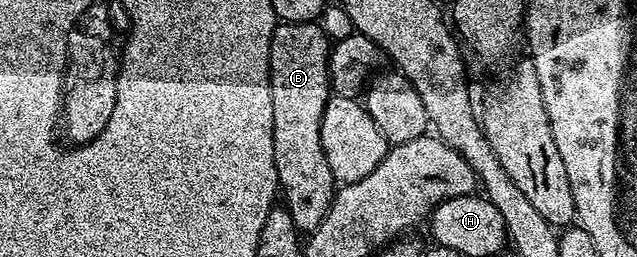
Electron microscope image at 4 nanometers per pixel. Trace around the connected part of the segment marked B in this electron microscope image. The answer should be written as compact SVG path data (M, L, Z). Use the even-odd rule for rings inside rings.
M286 21L277 24L270 39L270 95L274 99L274 167L280 180L279 192L288 214L301 234L313 233L330 207L338 183L332 178L330 163L322 151L322 115L330 96L328 50L330 40L316 21Z

